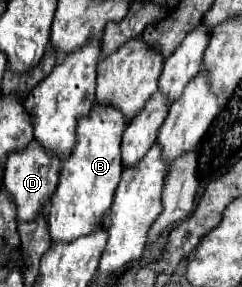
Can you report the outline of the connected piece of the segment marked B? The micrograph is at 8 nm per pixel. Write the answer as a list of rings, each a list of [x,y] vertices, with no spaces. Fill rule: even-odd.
[[[93,104],[91,112],[79,118],[75,128],[75,146],[63,162],[59,184],[51,196],[49,206],[49,232],[51,240],[71,242],[79,236],[91,234],[113,202],[115,188],[121,178],[121,134],[125,130],[125,116],[111,104]]]

